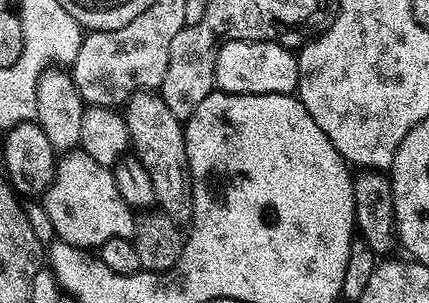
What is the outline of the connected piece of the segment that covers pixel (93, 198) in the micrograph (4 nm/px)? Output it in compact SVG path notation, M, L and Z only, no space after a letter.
M67 150L55 161L55 177L41 197L54 235L78 248L97 250L113 238L132 239L136 213L117 191L115 174L81 150Z

